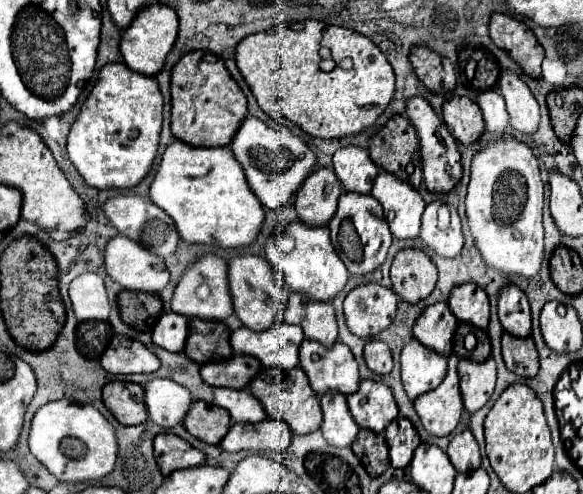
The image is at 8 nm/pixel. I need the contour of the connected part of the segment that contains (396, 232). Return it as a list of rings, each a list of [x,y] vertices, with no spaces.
[[[380,171],[380,175],[374,179],[372,185],[372,197],[382,205],[386,223],[390,225],[390,233],[394,239],[416,239],[420,233],[420,217],[426,207],[424,199],[416,189],[412,189],[408,183],[402,183],[392,173]]]

